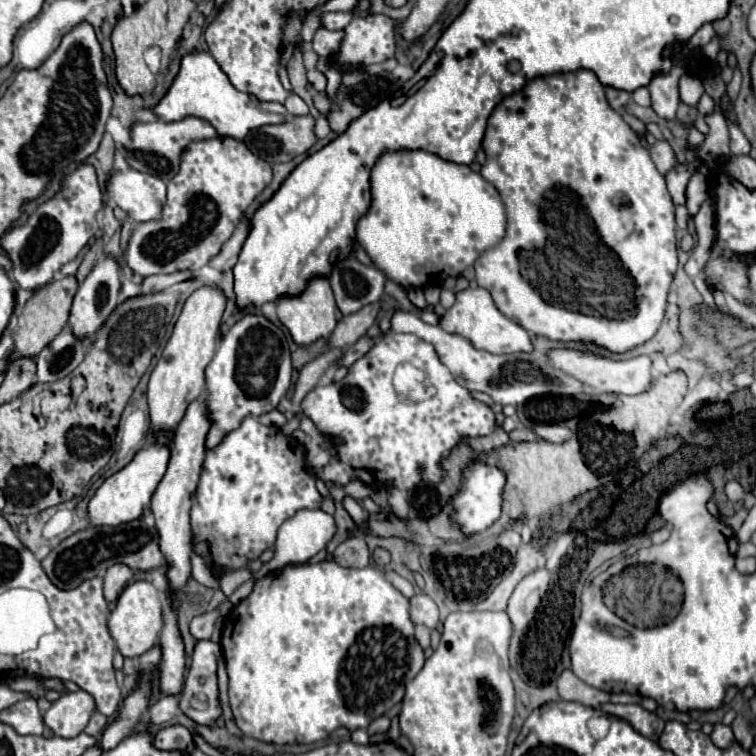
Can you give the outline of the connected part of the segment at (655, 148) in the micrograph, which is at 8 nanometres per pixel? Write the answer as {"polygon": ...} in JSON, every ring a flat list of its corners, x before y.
{"polygon":[[657,140,655,144,647,146,647,150,649,150,649,156,651,156,651,160,655,162,655,166,657,166,657,170,661,174,667,174,675,166,675,162,677,162,673,148,665,140,663,142]]}

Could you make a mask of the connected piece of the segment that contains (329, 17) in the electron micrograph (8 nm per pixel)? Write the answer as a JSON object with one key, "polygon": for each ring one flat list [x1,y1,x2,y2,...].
{"polygon":[[323,12,321,26,327,30,341,30,353,20,353,12]]}

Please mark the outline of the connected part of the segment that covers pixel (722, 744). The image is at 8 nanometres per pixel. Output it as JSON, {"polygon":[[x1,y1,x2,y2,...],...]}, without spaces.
{"polygon":[[721,722,713,726,711,740,713,740,715,746,719,746,719,748,727,748,727,746,731,746,731,740,733,740,733,738,735,738,735,736,733,736,733,732,731,732,731,726,721,724]]}

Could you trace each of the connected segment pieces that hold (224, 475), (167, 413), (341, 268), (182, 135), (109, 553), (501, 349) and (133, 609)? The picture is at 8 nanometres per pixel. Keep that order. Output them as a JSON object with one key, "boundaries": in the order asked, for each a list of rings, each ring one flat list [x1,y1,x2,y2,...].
{"boundaries":[[[245,416,239,428,227,432,223,440,207,450,201,478,191,496,191,534,193,548,211,568,243,568,249,558,273,548,279,526,303,508,321,508,321,494,305,462,305,446,293,436,285,436,277,426,265,426,255,416]],[[203,286,195,290,183,304,181,316,173,328,173,334,157,362,157,366,151,372,149,380,149,410,151,410,151,424,153,430,159,428,159,424,171,424,171,428,177,428,179,420,183,418,183,412,187,410,187,404,195,398,204,400,207,395,205,384,205,368,215,356,215,348,219,344,219,324,221,316,225,312,225,294,221,288]],[[355,256,339,260,329,274,329,282,343,314,357,312,359,308,377,302,385,288,383,272,361,264]],[[193,116,177,120,177,122,163,122,163,120,137,122,131,128,131,144,127,148,125,160,133,170,161,176,165,182,169,182,179,170,179,160,181,160,183,148,187,144,191,144,191,140,205,140,205,138,215,138,215,136,217,136,217,132,215,132,215,128,211,128,211,124,207,124,205,120,193,118]],[[147,516,147,522,143,518,137,518,129,524,121,524,115,528,89,526,85,530,79,530,73,536,65,538,57,548,53,548,43,560,43,566,53,584,57,584,59,588,75,588,85,578,105,574,107,568,115,562,131,564,131,568,135,570,151,570,163,564,163,554,159,550,159,534,155,524,151,522,151,516]],[[465,288,465,290,457,292,455,296,457,296,455,304,443,314,443,318,439,322,439,326,445,332,459,334,465,340,469,340,477,350,487,350,491,354,511,354,511,352,533,350,527,330,499,312,491,294,485,288]],[[137,580,133,584,129,584,117,598,117,602,109,614,107,626,123,656,135,658,135,656,145,654,159,640,159,632,163,628,163,592,157,590,147,580]]]}

